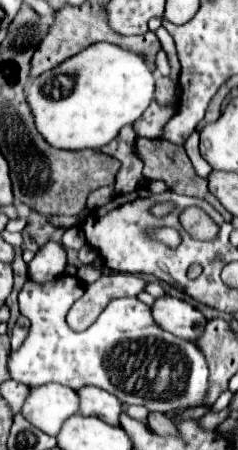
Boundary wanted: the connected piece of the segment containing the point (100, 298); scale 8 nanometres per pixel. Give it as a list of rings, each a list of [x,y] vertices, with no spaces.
[[[133,274],[101,276],[97,282],[85,286],[85,294],[71,306],[67,314],[67,324],[77,332],[87,330],[113,298],[137,296],[143,292],[143,288],[145,282]]]

